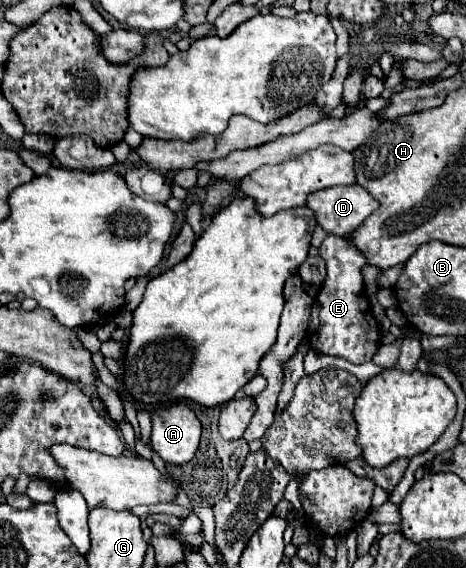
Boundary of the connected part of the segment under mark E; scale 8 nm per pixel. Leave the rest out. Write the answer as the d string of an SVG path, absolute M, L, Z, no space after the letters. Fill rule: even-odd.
M327 235L319 247L319 255L327 263L327 279L321 285L321 291L313 303L311 323L309 323L309 345L311 349L323 355L335 355L347 359L351 363L365 363L371 361L377 347L377 319L371 313L369 299L365 295L365 285L361 277L361 267L367 265L365 255L349 245L347 239L337 235Z

